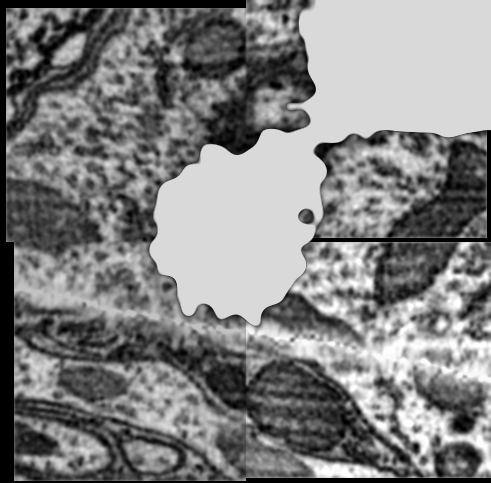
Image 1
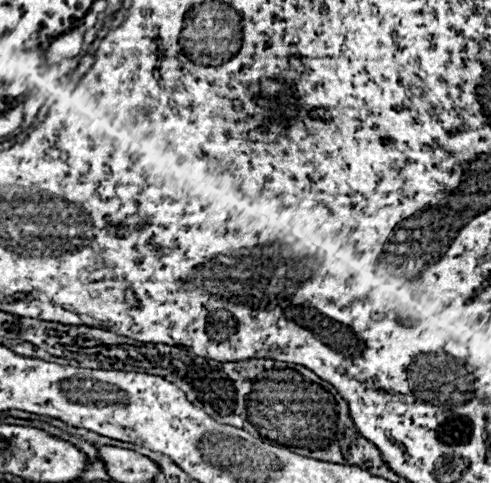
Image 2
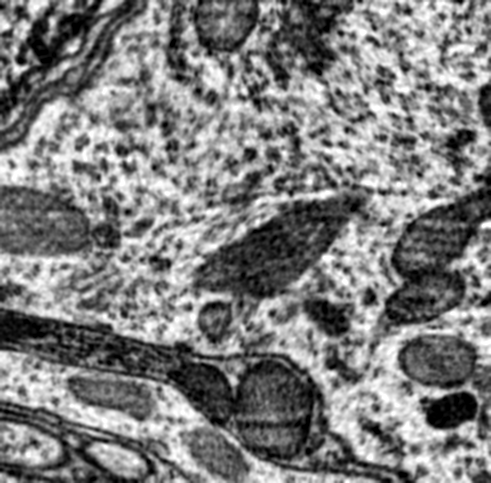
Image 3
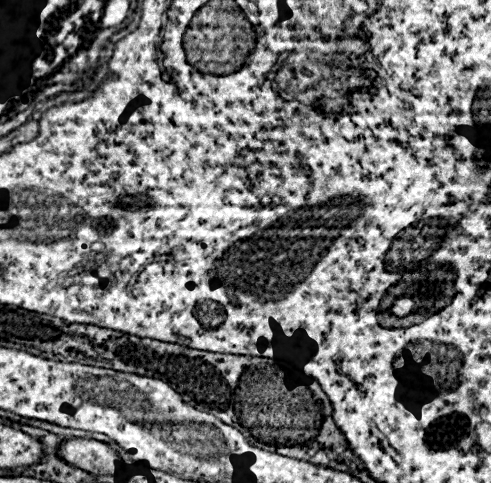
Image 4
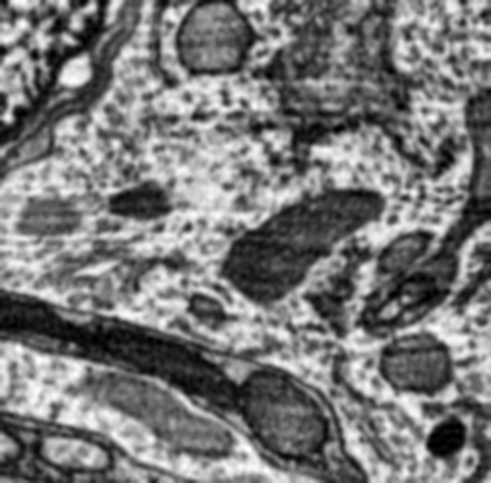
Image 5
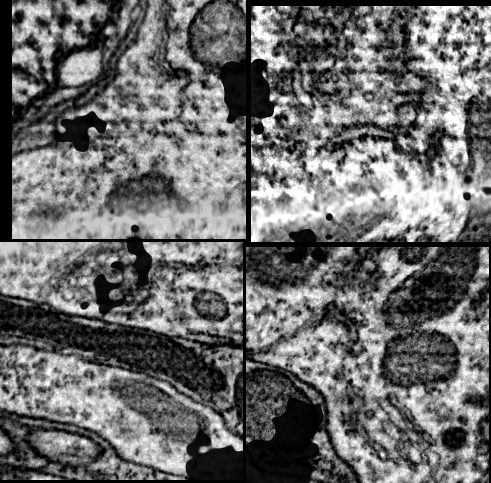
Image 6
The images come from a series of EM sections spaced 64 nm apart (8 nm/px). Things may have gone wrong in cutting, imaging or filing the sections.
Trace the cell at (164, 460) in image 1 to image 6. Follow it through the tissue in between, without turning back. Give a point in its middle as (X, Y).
(57, 446)

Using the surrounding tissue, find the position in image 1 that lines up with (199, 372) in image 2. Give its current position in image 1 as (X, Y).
(211, 361)

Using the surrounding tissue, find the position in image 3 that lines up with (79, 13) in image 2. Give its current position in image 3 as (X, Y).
(80, 9)

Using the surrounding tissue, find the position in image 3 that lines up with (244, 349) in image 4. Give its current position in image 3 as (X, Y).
(243, 349)

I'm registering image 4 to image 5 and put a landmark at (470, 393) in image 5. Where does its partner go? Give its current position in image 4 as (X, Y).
(475, 390)

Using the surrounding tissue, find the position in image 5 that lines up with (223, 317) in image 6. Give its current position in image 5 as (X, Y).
(219, 323)

